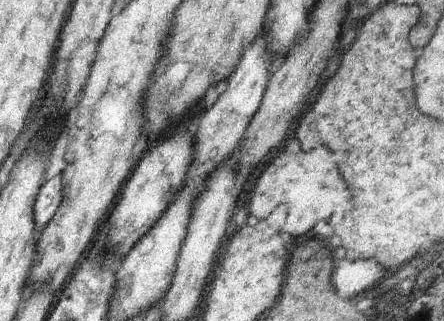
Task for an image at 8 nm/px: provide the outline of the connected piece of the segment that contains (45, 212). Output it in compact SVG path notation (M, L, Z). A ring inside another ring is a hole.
M61 174L56 175L41 186L34 205L34 227L38 234L56 215L62 197L64 197L62 191L64 191L64 185L62 185Z

